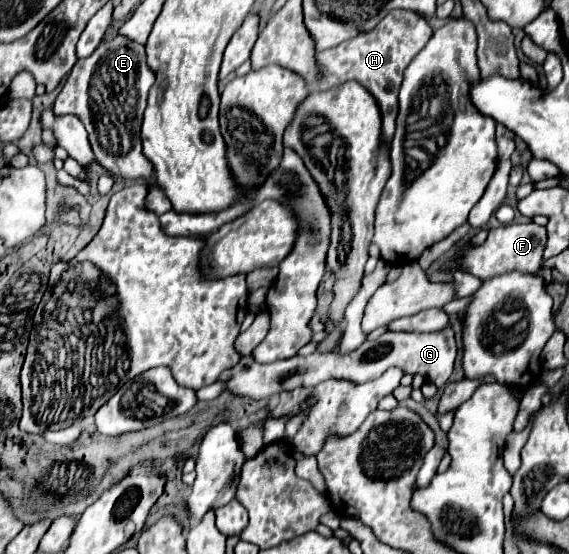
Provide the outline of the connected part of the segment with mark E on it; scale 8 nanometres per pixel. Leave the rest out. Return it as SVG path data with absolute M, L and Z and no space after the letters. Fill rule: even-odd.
M121 34L103 42L89 58L73 66L63 90L55 100L55 114L75 114L89 132L95 160L113 176L143 178L147 186L155 184L153 164L141 152L141 118L149 88L155 78L145 62L145 46Z

